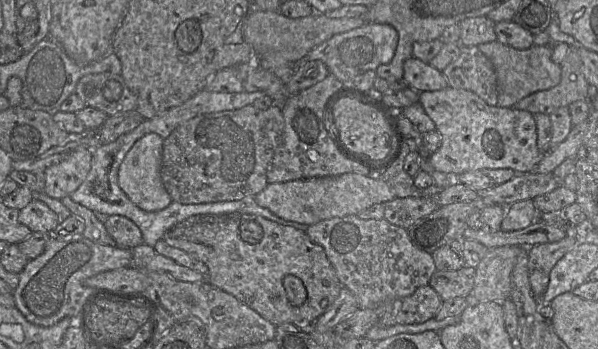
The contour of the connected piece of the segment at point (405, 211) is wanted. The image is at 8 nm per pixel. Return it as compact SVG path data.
M436 197L398 198L384 204L384 219L388 222L408 229L418 220L428 216L440 207Z

